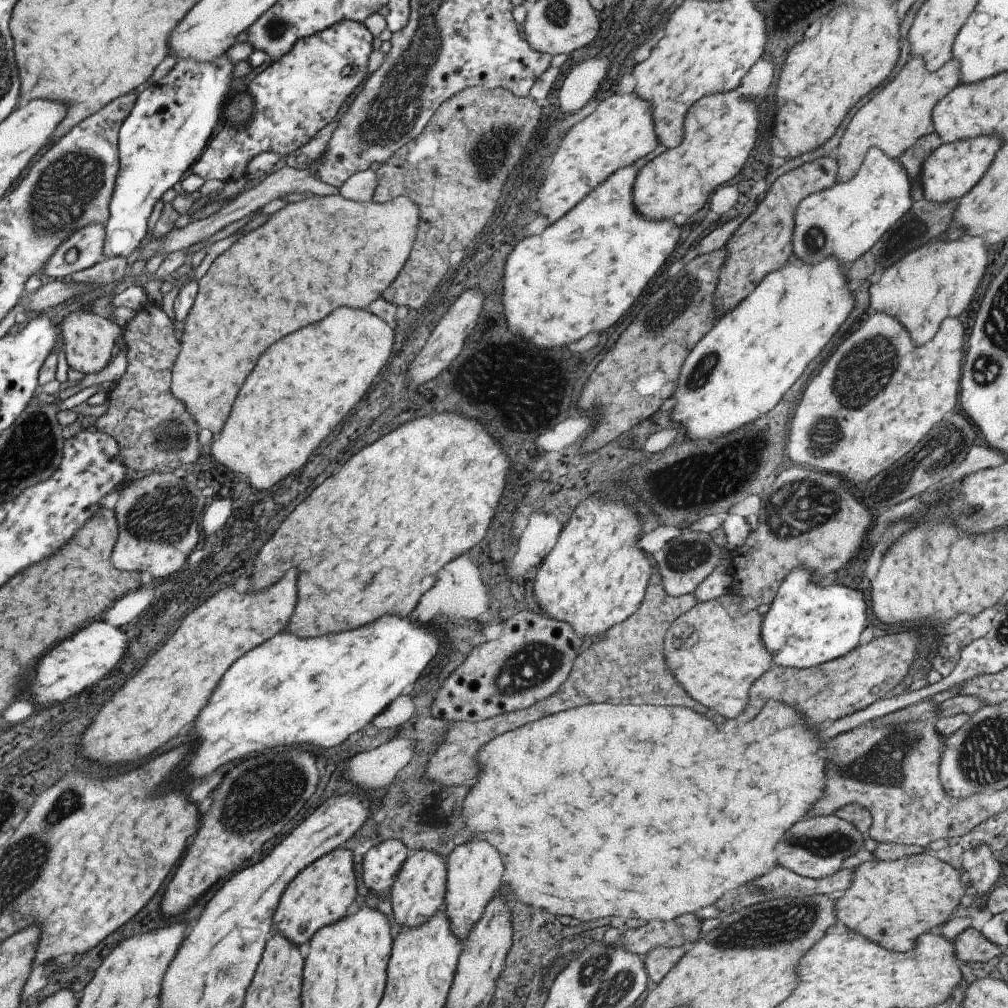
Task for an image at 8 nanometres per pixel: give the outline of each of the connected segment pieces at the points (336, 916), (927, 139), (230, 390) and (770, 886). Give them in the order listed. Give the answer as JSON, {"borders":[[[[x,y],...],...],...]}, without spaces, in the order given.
{"borders":[[[[334,849],[303,868],[287,884],[279,898],[271,918],[272,931],[279,932],[289,944],[298,947],[303,942],[308,942],[319,928],[335,924],[346,916],[353,908],[356,895],[354,865],[351,850]]],[[[933,132],[917,139],[912,147],[904,150],[897,160],[906,172],[910,184],[910,197],[912,202],[923,199],[922,186],[920,185],[920,166],[922,162],[935,150],[942,142]]],[[[340,194],[311,196],[311,198],[305,198],[305,200],[299,200],[299,202],[293,202],[293,204],[283,206],[281,210],[277,210],[275,214],[271,214],[261,226],[257,226],[249,234],[243,234],[223,254],[219,254],[211,262],[211,266],[207,268],[207,272],[201,276],[201,280],[197,282],[199,284],[199,292],[197,292],[197,296],[193,300],[193,306],[191,306],[189,314],[186,314],[185,320],[181,322],[181,356],[176,356],[177,368],[172,368],[171,376],[171,391],[177,392],[177,396],[181,396],[181,402],[186,407],[189,404],[188,410],[196,420],[199,430],[207,428],[213,436],[217,435],[221,427],[225,424],[225,418],[229,414],[231,402],[233,402],[239,386],[243,384],[245,376],[251,372],[257,356],[267,346],[271,346],[273,342],[277,342],[279,338],[283,338],[285,334],[291,334],[293,330],[297,330],[301,326],[307,326],[311,322],[321,320],[323,316],[327,316],[337,306],[349,306],[349,308],[361,308],[363,310],[375,298],[379,298],[381,292],[395,280],[397,273],[401,270],[403,263],[411,252],[411,247],[416,237],[417,228],[415,226],[418,225],[418,214],[419,209],[415,201],[405,195],[392,198],[385,202],[385,204],[373,201],[349,202],[349,199],[345,200]]],[[[857,850],[855,854],[851,854],[851,856],[847,856],[843,862],[841,862],[841,870],[839,872],[835,872],[835,874],[831,874],[831,876],[826,876],[825,878],[820,879],[808,879],[803,878],[801,876],[797,876],[795,872],[791,870],[787,870],[787,868],[773,868],[773,870],[769,870],[769,872],[765,872],[765,874],[761,874],[761,878],[753,878],[753,882],[747,882],[747,884],[743,884],[739,890],[735,888],[733,892],[727,892],[725,896],[721,896],[715,904],[712,904],[721,912],[722,915],[731,914],[731,912],[735,912],[737,910],[741,910],[741,908],[747,908],[747,906],[751,906],[753,904],[757,904],[759,902],[765,902],[765,900],[775,900],[775,898],[783,898],[783,896],[789,896],[789,898],[794,898],[795,896],[807,896],[811,894],[827,894],[829,896],[838,897],[847,890],[847,886],[851,884],[851,874],[853,874],[853,868],[859,868],[859,864],[865,864],[865,862],[869,862],[869,860],[873,860],[873,854],[871,852],[863,850]]]]}

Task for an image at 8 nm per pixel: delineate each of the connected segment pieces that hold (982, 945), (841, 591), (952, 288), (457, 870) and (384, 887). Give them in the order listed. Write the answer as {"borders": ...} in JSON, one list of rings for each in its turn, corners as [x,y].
{"borders":[[[[968,927],[957,934],[952,942],[952,951],[956,958],[967,962],[984,963],[993,957],[998,958],[1003,950],[1003,948],[989,942],[987,938],[983,938],[981,932],[972,927]]],[[[798,567],[787,573],[781,581],[775,598],[770,602],[769,610],[763,615],[761,622],[761,642],[765,644],[765,650],[771,654],[773,664],[781,667],[792,667],[797,669],[808,669],[829,662],[847,654],[857,646],[859,636],[867,627],[867,616],[865,615],[865,600],[860,590],[853,590],[829,584],[819,588],[814,573]]],[[[959,237],[954,242],[940,242],[939,238],[934,239],[915,251],[908,252],[902,259],[895,261],[893,266],[882,270],[881,274],[873,279],[873,284],[868,286],[869,310],[891,315],[891,318],[905,327],[913,344],[925,344],[927,340],[933,338],[943,319],[957,318],[971,302],[971,296],[977,290],[987,264],[985,258],[987,258],[987,250],[983,246],[981,237]]],[[[467,840],[449,852],[445,859],[445,871],[447,874],[443,907],[449,920],[449,932],[453,932],[453,936],[463,942],[471,926],[483,914],[489,900],[497,893],[495,890],[501,884],[503,864],[493,846],[489,846],[487,842]]],[[[391,838],[379,842],[363,854],[361,880],[373,896],[387,896],[401,864],[408,857],[407,852],[403,842]]]]}

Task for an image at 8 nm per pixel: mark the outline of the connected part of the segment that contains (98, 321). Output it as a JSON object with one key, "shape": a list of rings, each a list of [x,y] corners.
{"shape":[[[78,309],[77,311],[70,312],[60,324],[60,344],[64,345],[64,352],[66,358],[71,367],[79,372],[83,371],[85,374],[95,374],[101,372],[113,358],[113,350],[117,346],[117,338],[122,335],[122,328],[117,322],[111,322],[105,318],[105,316],[99,316],[99,314],[93,313],[93,311],[87,312],[86,309]]]}

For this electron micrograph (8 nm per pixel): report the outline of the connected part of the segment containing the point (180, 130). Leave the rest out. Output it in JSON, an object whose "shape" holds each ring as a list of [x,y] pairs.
{"shape":[[[224,53],[207,64],[177,61],[157,84],[146,85],[144,89],[139,90],[136,100],[137,108],[132,108],[133,116],[126,117],[120,132],[121,170],[112,200],[111,216],[106,224],[103,261],[109,257],[127,257],[139,246],[139,242],[147,234],[147,216],[151,214],[153,204],[159,200],[159,196],[165,190],[175,186],[175,182],[179,182],[181,176],[190,170],[190,166],[198,159],[205,148],[207,138],[211,136],[215,124],[219,122],[223,114],[223,108],[227,102],[225,94],[234,79],[231,76],[234,65],[235,63],[227,60]]]}

